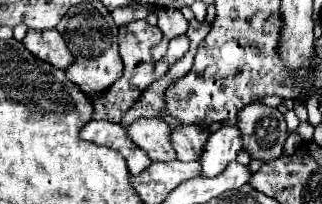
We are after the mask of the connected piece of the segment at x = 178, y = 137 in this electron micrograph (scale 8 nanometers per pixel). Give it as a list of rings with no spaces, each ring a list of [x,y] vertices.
[[[186,125],[186,127],[180,127],[180,129],[174,129],[172,131],[172,145],[176,149],[176,155],[180,161],[198,161],[198,155],[202,155],[202,143],[206,143],[206,139],[210,137],[210,131],[200,127],[196,129],[194,125]]]

